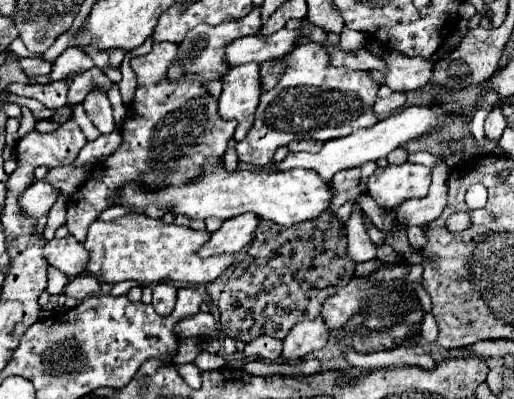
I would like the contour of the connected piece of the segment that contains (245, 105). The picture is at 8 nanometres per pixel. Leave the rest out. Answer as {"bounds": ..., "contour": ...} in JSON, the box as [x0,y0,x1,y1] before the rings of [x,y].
{"bounds":[220,63,260,139],"contour":[[[246,63],[230,67],[222,77],[222,95],[220,95],[220,115],[222,119],[236,119],[238,129],[234,139],[244,139],[254,121],[254,111],[260,97],[260,75],[256,63]]]}

